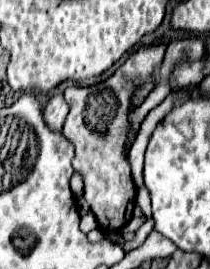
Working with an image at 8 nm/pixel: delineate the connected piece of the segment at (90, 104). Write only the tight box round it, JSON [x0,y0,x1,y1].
[63,45,165,233]

